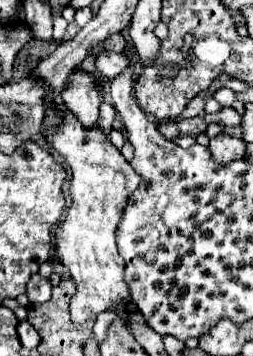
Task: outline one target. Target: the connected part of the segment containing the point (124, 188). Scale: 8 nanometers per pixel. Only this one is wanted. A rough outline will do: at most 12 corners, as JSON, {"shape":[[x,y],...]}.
{"shape":[[65,110],[47,138],[71,166],[55,232],[71,322],[133,304],[117,226],[141,176]]}

